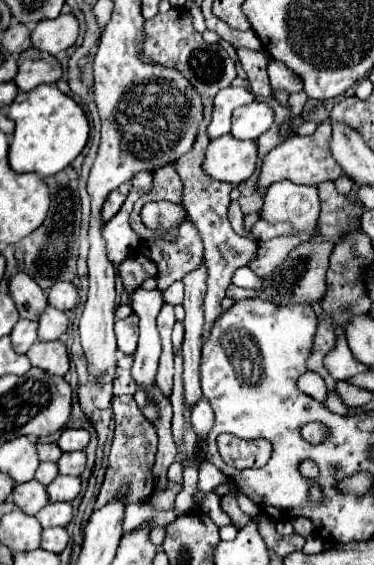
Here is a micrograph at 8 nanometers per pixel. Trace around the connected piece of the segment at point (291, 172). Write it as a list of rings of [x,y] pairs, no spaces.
[[[324,121],[316,129],[316,133],[310,137],[292,135],[292,137],[284,139],[276,149],[272,149],[264,157],[258,187],[266,189],[272,181],[282,181],[282,179],[290,179],[290,181],[300,183],[300,185],[318,185],[322,181],[338,179],[342,175],[342,167],[334,161],[334,157],[330,153],[330,135],[332,135],[332,127],[328,121]]]

